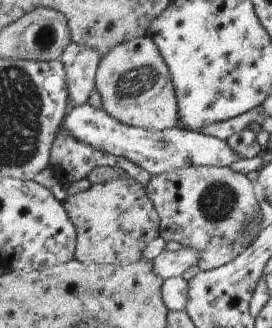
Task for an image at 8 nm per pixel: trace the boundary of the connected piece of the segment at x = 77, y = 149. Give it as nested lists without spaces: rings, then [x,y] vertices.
[[[63,127],[56,136],[50,157],[50,166],[64,184],[87,179],[97,166],[116,166],[122,168],[137,182],[147,188],[152,174],[137,163],[121,156],[109,154],[77,138],[73,138]]]

